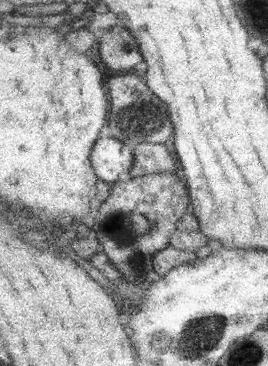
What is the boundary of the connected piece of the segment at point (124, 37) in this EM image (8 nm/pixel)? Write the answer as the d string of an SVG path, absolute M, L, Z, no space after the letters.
M122 24L112 27L98 40L98 51L102 62L112 70L130 70L145 61L141 44Z

